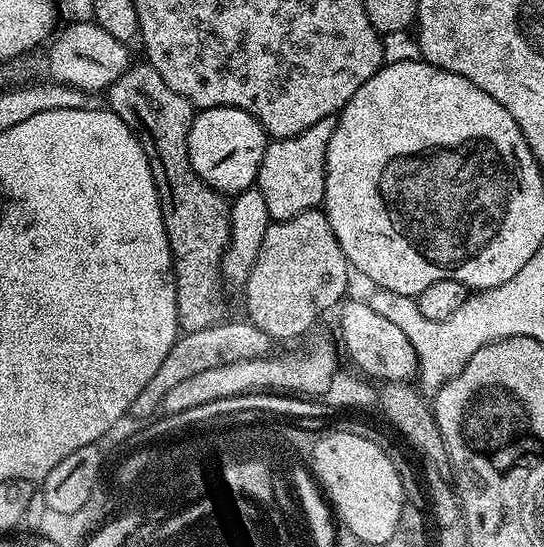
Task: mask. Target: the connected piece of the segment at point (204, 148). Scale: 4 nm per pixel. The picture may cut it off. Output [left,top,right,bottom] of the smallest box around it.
[189,107,266,195]

